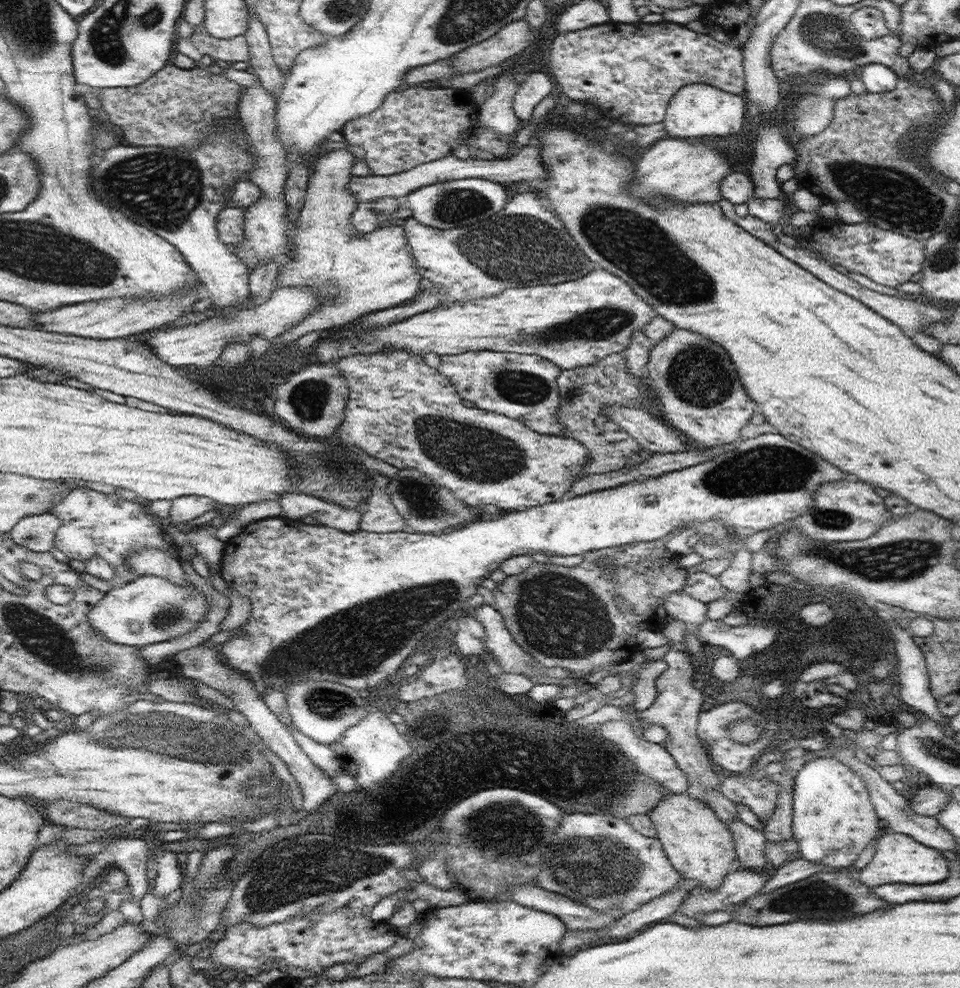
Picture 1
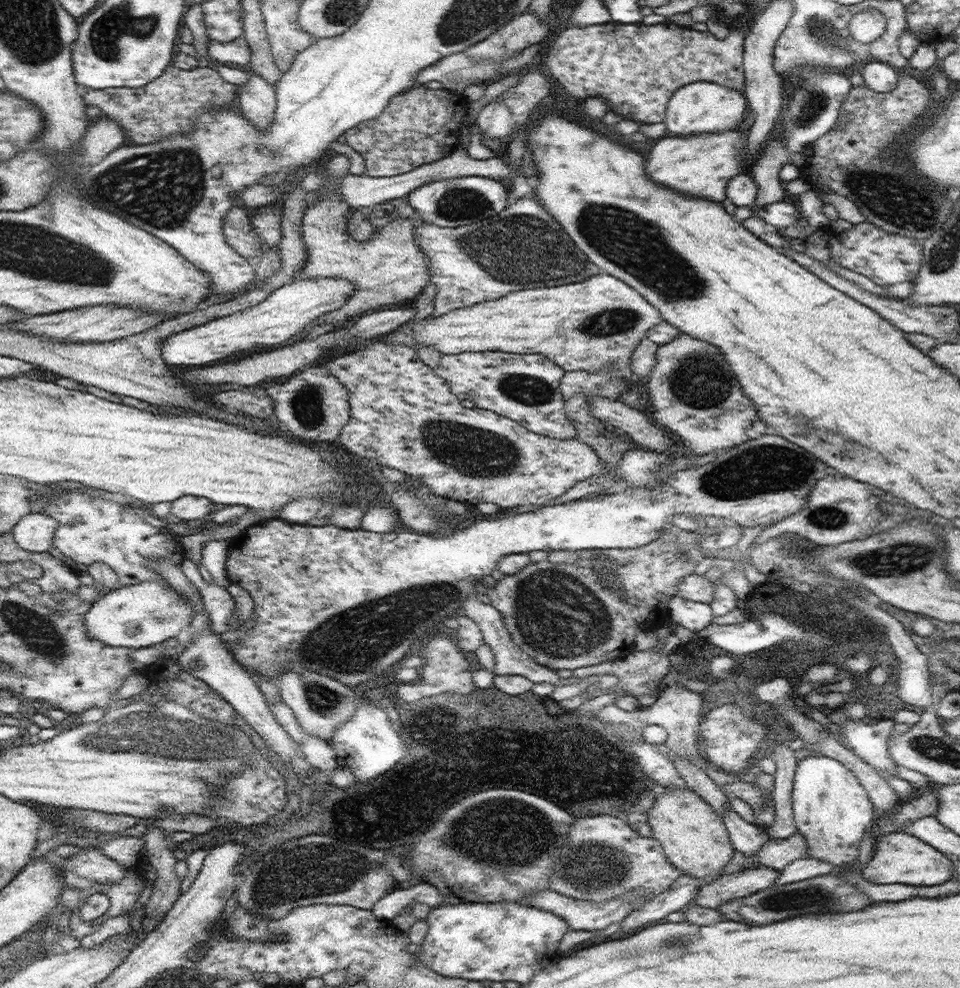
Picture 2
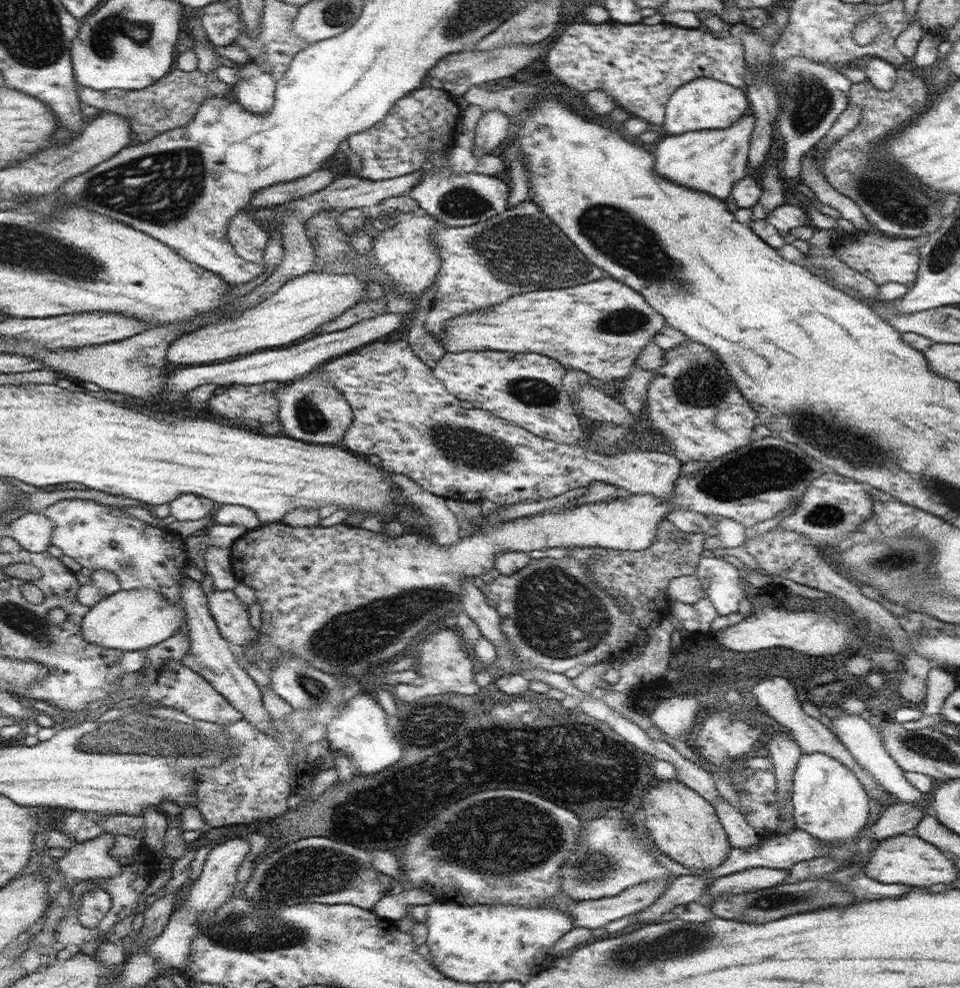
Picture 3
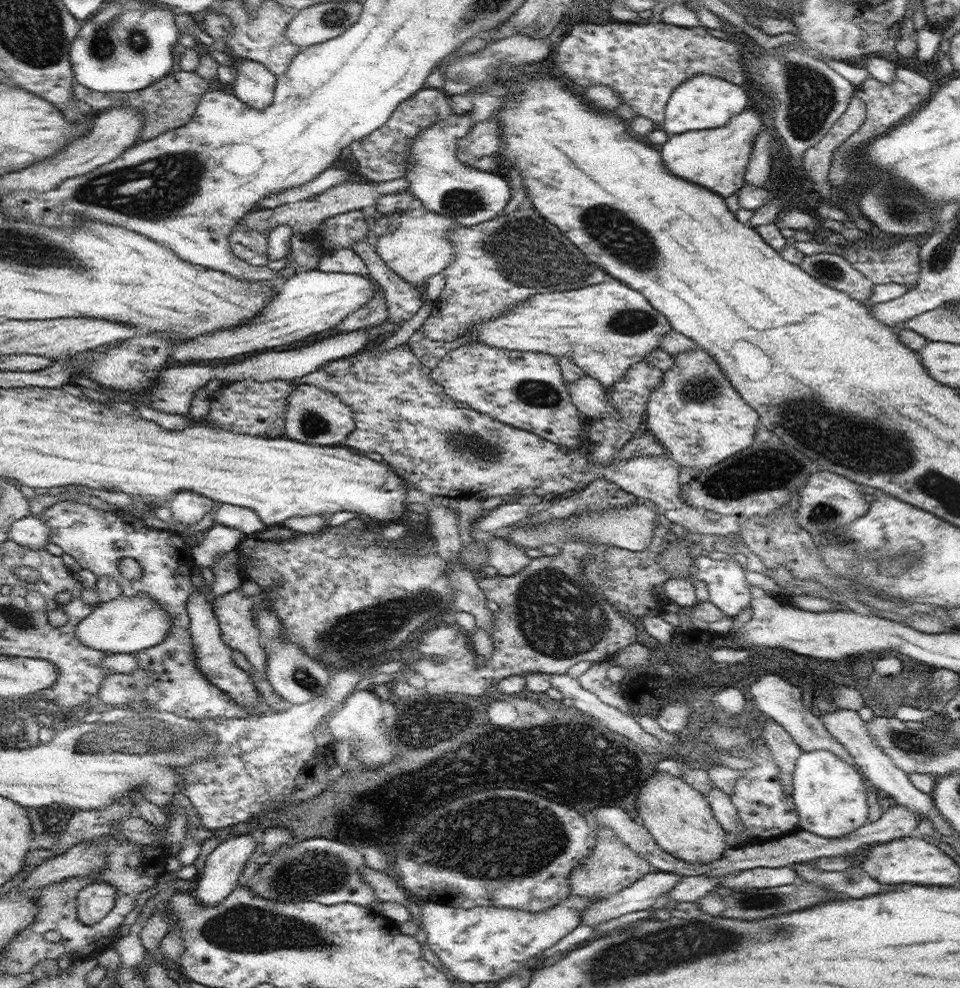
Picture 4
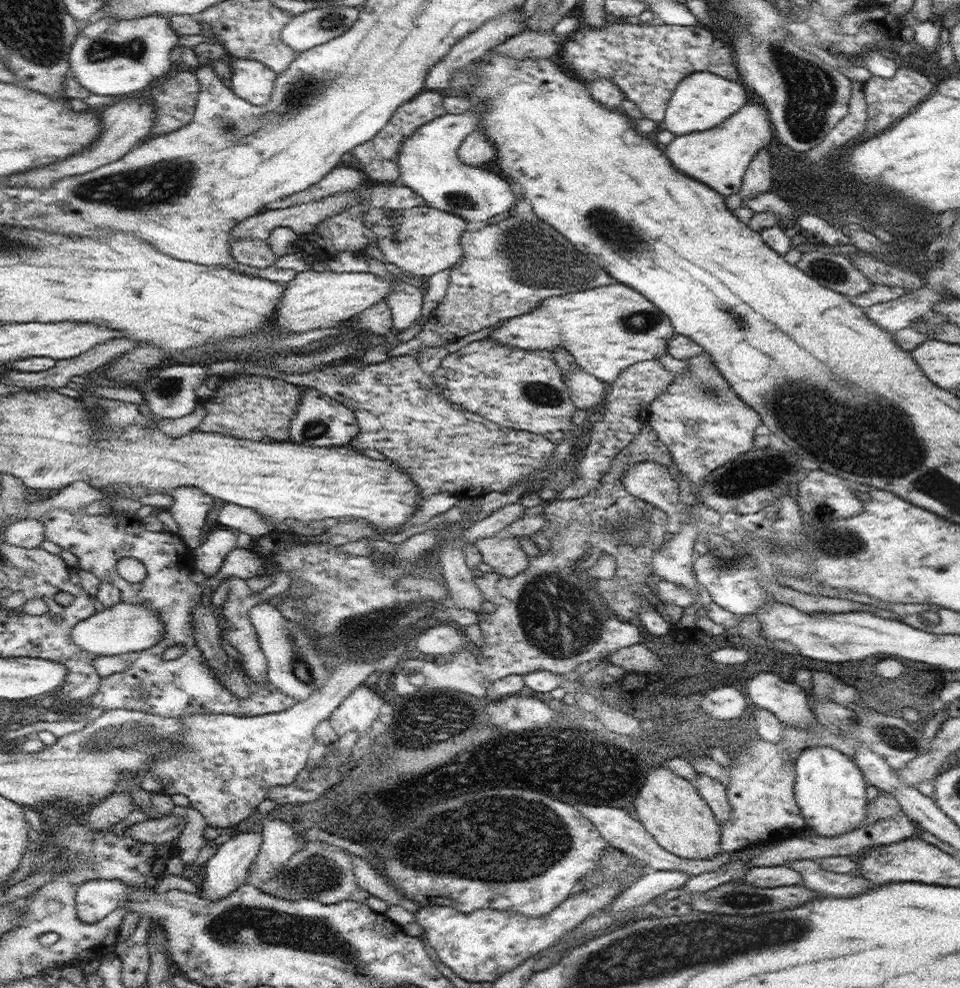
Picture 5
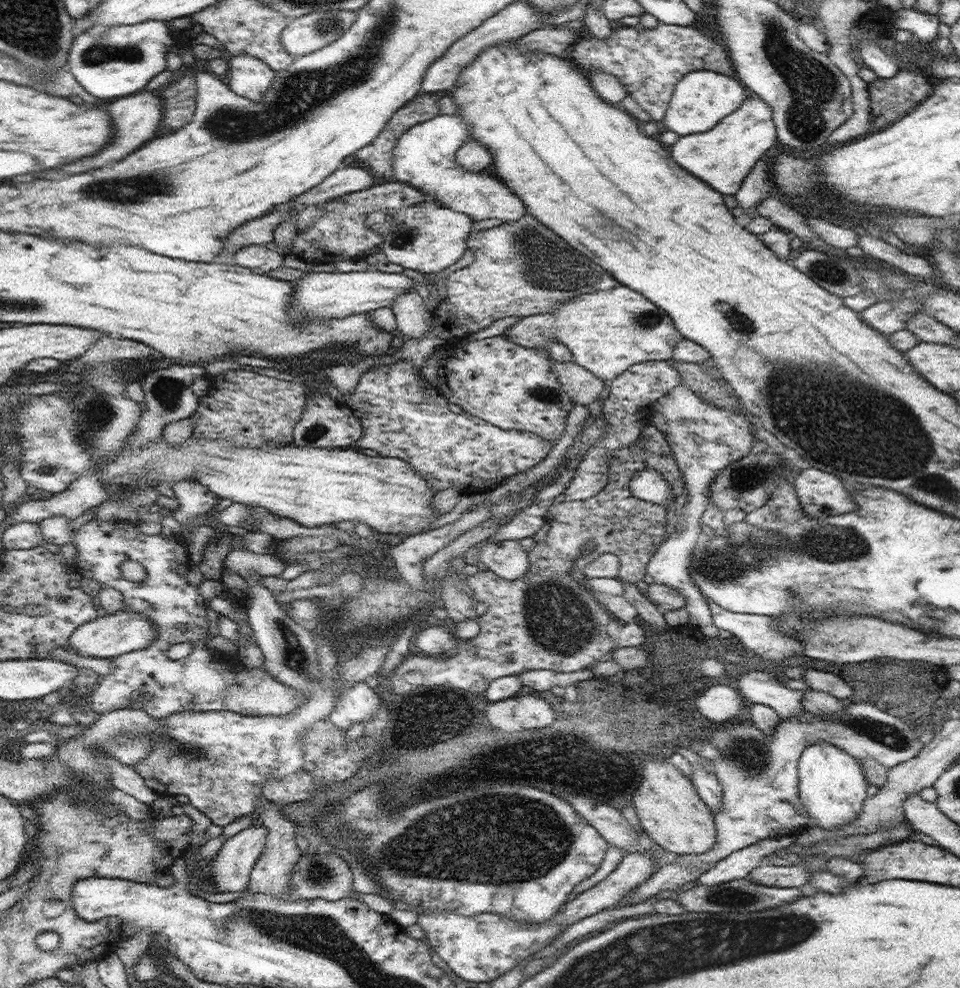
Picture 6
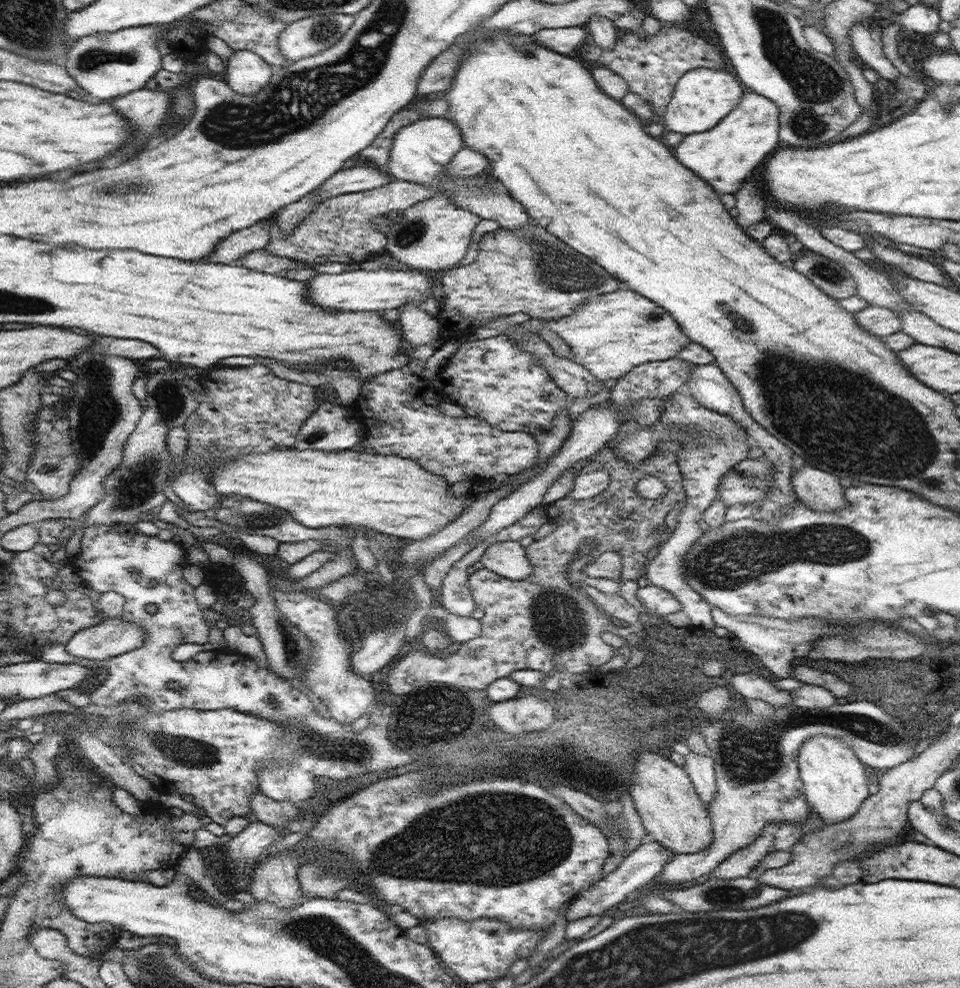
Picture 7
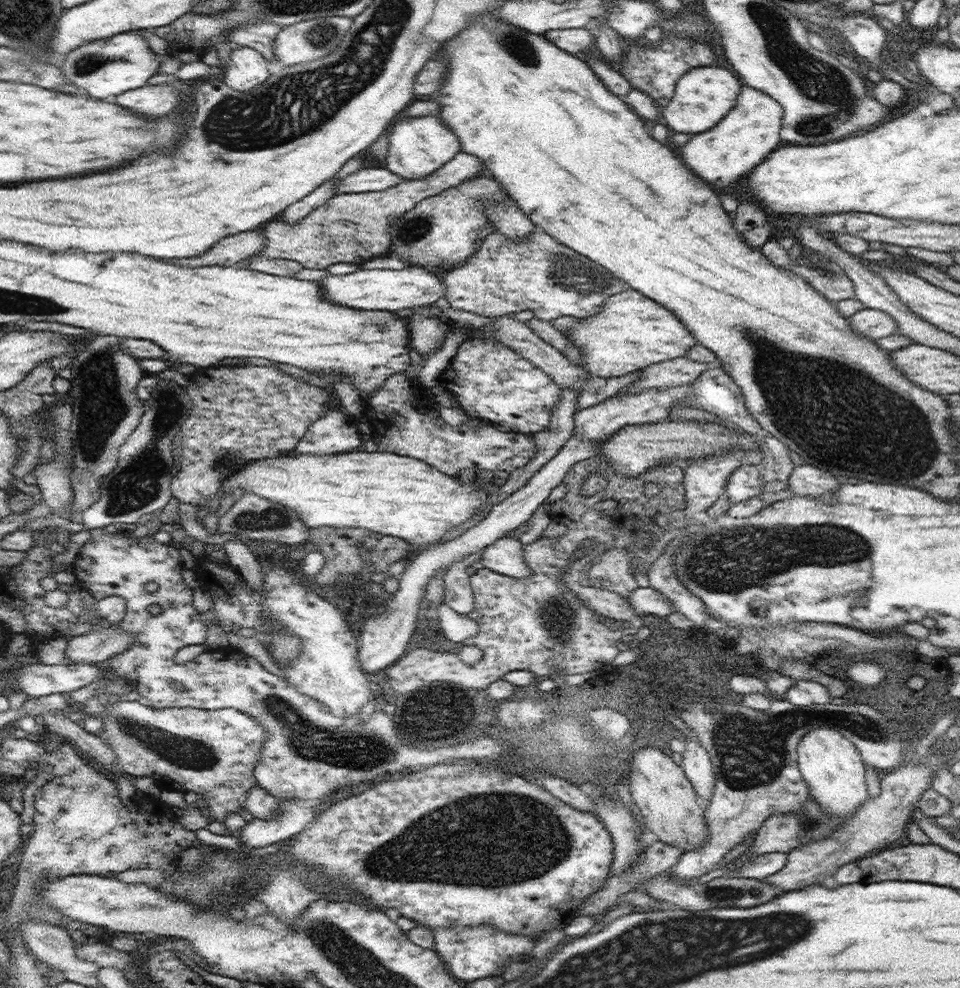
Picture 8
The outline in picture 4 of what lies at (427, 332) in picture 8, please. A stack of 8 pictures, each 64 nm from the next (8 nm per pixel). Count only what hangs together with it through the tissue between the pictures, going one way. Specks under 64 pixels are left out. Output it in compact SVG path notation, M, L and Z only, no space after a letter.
M359 240L354 242L352 249L359 254L367 266L367 272L382 290L385 296L390 321L399 327L416 315L422 308L424 293L420 287L406 282L400 278L387 264L378 256L375 247Z

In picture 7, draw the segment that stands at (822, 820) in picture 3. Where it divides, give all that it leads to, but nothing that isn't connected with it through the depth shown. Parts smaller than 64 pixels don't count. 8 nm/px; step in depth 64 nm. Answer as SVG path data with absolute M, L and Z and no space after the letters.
M814 735L800 747L797 758L806 800L812 812L823 818L825 824L834 824L852 818L870 796L868 793L868 766L842 740L830 735Z

